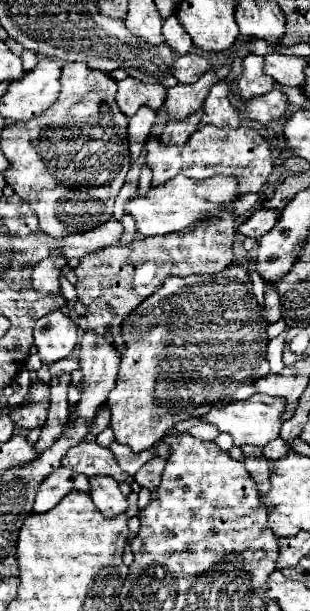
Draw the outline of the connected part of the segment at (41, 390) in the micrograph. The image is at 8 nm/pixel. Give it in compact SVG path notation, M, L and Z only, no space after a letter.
M35 380L35 386L31 390L31 402L29 404L37 404L37 402L47 402L49 400L49 386L41 384L39 380Z

